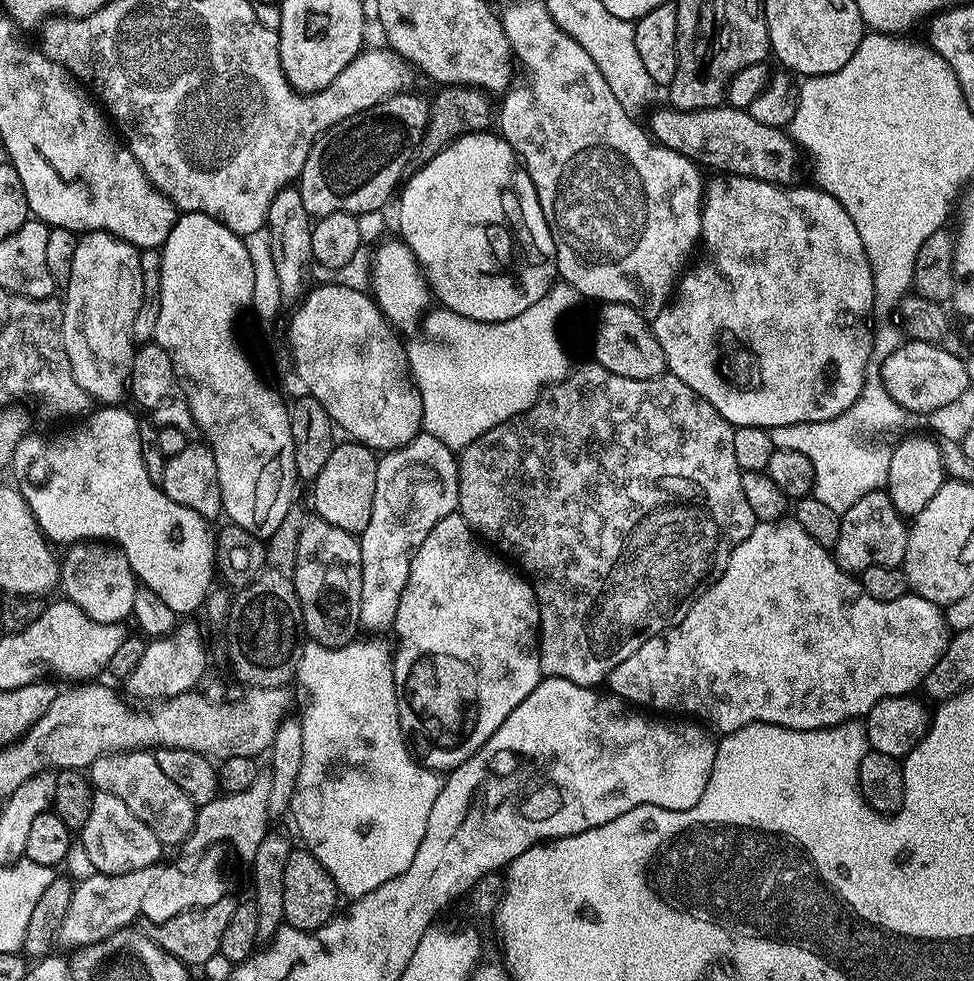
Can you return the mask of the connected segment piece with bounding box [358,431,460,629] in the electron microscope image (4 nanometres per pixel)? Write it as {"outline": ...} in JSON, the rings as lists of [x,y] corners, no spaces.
{"outline":[[[421,431],[406,446],[396,448],[393,452],[385,452],[376,462],[376,481],[374,482],[374,510],[370,510],[370,523],[358,539],[362,550],[362,602],[360,603],[360,622],[367,628],[391,629],[396,623],[398,602],[402,598],[402,590],[406,586],[406,578],[410,574],[412,555],[416,548],[426,542],[426,534],[460,507],[458,486],[454,486],[454,466],[458,456],[451,448],[447,448],[438,438]]]}

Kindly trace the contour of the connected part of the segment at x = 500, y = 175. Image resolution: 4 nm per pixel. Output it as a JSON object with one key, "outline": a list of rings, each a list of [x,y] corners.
{"outline":[[[489,130],[459,136],[425,160],[399,189],[399,235],[424,269],[433,297],[454,314],[487,324],[506,322],[534,306],[557,283],[556,243],[542,214],[534,182],[530,182],[514,150],[503,136]]]}

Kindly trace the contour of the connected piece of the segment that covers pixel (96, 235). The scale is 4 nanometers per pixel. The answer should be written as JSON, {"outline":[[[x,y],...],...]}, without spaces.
{"outline":[[[85,232],[77,239],[74,263],[70,265],[70,282],[62,292],[64,321],[60,329],[76,381],[78,386],[82,386],[88,392],[93,401],[102,400],[101,403],[106,406],[123,401],[120,399],[126,396],[126,389],[130,384],[134,355],[132,327],[144,301],[140,254],[141,249],[118,238],[113,232]]]}

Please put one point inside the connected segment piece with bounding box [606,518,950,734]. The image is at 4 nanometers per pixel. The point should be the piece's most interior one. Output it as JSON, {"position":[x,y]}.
{"position":[783,636]}

